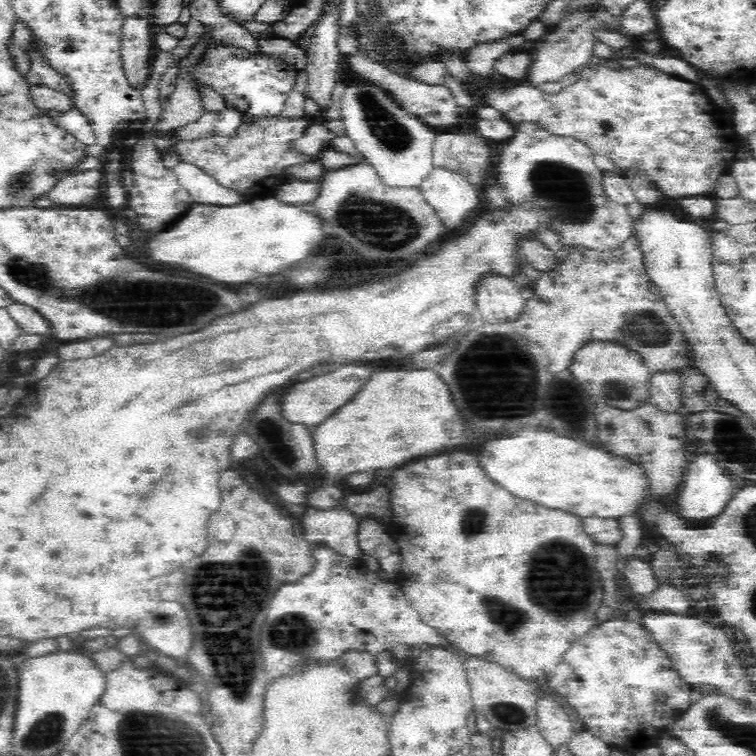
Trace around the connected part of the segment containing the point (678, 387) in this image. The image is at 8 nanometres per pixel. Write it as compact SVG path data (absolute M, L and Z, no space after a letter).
M676 372L652 373L647 401L665 411L682 409L680 406L682 386L682 378Z

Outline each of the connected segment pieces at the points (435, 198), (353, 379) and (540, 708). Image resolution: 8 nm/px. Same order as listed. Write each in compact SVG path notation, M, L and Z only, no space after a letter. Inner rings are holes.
M437 168L432 172L431 178L424 180L424 184L419 188L421 195L424 197L426 204L437 214L437 219L441 226L448 230L458 230L466 220L478 210L480 206L481 195L458 175L451 172L441 171Z
M338 366L334 372L326 376L318 376L299 382L292 388L283 391L282 413L283 416L294 424L315 425L323 424L336 415L336 411L346 406L354 399L379 372L372 366Z
M553 697L539 698L536 701L536 712L536 726L552 746L559 748L574 734L568 714Z

